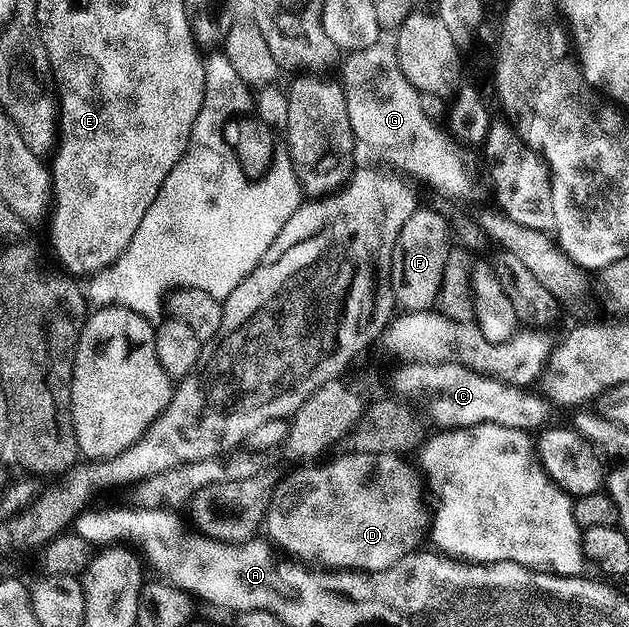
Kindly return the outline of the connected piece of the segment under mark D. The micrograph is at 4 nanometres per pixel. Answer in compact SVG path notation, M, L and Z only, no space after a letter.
M345 454L331 463L302 465L299 471L279 478L266 511L265 538L291 560L306 565L319 563L322 569L367 573L388 570L424 539L428 507L426 511L422 491L413 471L402 460L405 458Z

